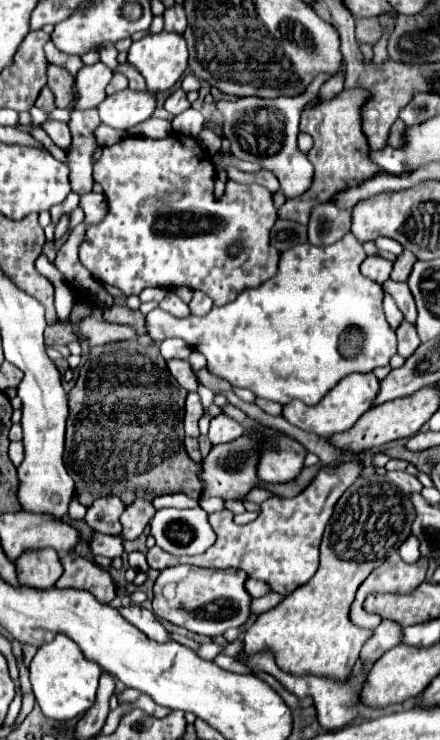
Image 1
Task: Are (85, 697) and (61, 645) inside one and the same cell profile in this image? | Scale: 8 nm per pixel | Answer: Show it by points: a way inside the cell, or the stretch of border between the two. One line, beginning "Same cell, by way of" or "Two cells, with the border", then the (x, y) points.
Same cell, by way of (79, 687), (57, 655)

